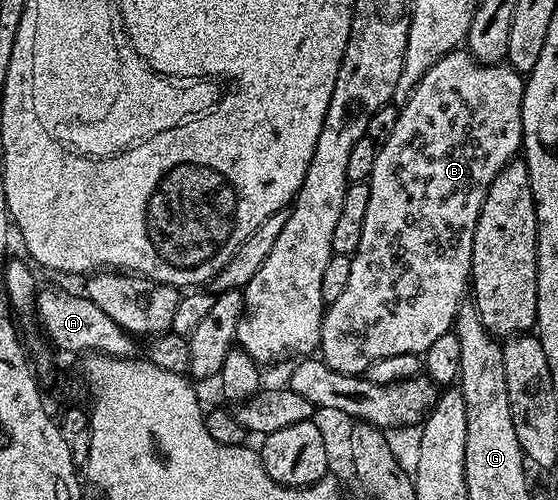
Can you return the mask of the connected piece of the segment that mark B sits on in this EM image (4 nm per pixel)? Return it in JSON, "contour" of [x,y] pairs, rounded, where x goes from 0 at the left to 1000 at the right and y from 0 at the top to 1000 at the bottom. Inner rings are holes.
{"contour":[[[821,94],[810,106],[794,110],[794,118],[787,118],[787,126],[780,126],[780,134],[772,134],[765,142],[765,150],[758,150],[758,158],[751,158],[751,166],[744,174],[744,182],[737,182],[737,190],[729,198],[726,210],[717,212],[719,228],[715,230],[715,246],[708,246],[708,262],[701,262],[701,278],[694,278],[676,302],[672,318],[672,334],[661,352],[661,396],[658,398],[658,438],[651,438],[651,470],[643,478],[643,494],[625,516],[629,526],[629,552],[622,556],[622,574],[615,582],[615,590],[608,590],[608,598],[588,604],[582,634],[575,642],[575,688],[572,692],[573,720],[586,726],[586,734],[593,734],[609,746],[636,746],[642,750],[652,748],[665,732],[679,718],[694,718],[701,710],[737,710],[746,706],[760,710],[765,694],[772,694],[772,686],[780,686],[780,678],[787,678],[787,670],[806,664],[814,656],[819,640],[819,624],[824,622],[830,604],[837,594],[837,580],[844,570],[844,502],[851,486],[851,454],[858,446],[858,430],[866,422],[866,398],[873,398],[873,382],[880,374],[880,366],[887,358],[887,350],[894,350],[894,342],[901,342],[907,326],[921,320],[928,312],[930,300],[935,296],[937,284],[934,278],[934,216],[937,214],[937,190],[941,188],[943,156],[935,148],[925,146],[910,126],[894,130],[864,130],[832,96]]]}

